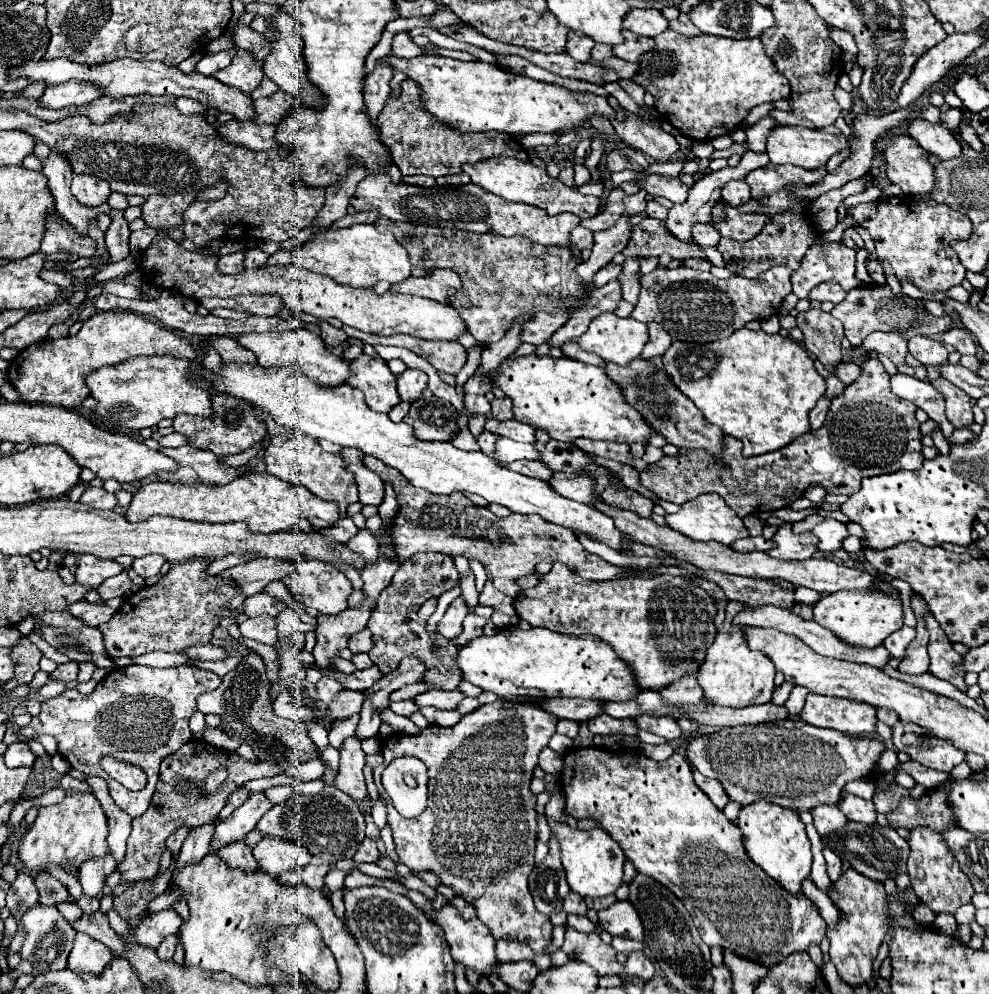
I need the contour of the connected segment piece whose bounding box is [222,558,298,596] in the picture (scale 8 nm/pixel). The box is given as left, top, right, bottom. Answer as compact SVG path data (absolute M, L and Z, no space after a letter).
M256 558L242 566L234 566L222 572L224 578L232 578L244 596L252 596L262 592L270 582L284 580L290 572L296 570L298 564L290 564L290 560L270 560L270 558Z

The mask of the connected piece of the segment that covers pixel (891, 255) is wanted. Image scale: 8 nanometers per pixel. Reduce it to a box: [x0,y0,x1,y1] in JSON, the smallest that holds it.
[848,198,972,292]

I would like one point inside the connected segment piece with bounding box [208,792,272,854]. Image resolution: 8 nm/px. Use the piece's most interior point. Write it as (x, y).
(235, 828)

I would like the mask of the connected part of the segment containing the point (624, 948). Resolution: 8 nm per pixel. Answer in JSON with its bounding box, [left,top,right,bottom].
[612,936,644,954]

